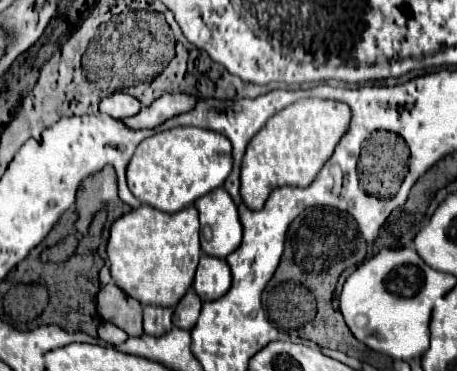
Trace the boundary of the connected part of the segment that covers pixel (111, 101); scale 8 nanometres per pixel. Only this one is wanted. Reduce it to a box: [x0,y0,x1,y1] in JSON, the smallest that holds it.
[100,92,140,120]

